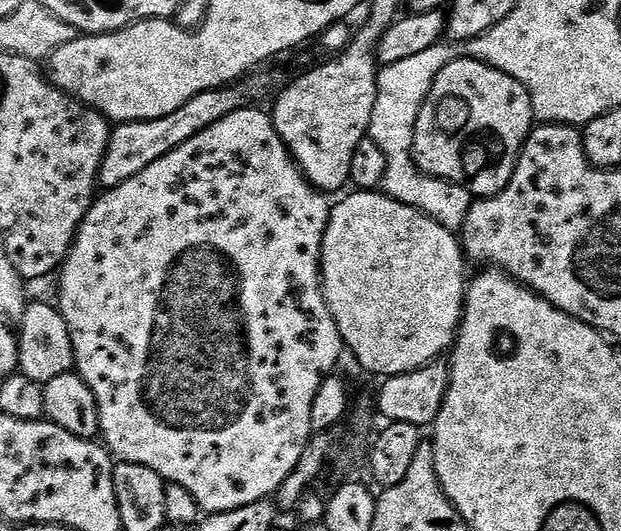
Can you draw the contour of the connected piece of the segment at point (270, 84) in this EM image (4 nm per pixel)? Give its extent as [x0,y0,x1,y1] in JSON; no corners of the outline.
[99,74,275,190]

